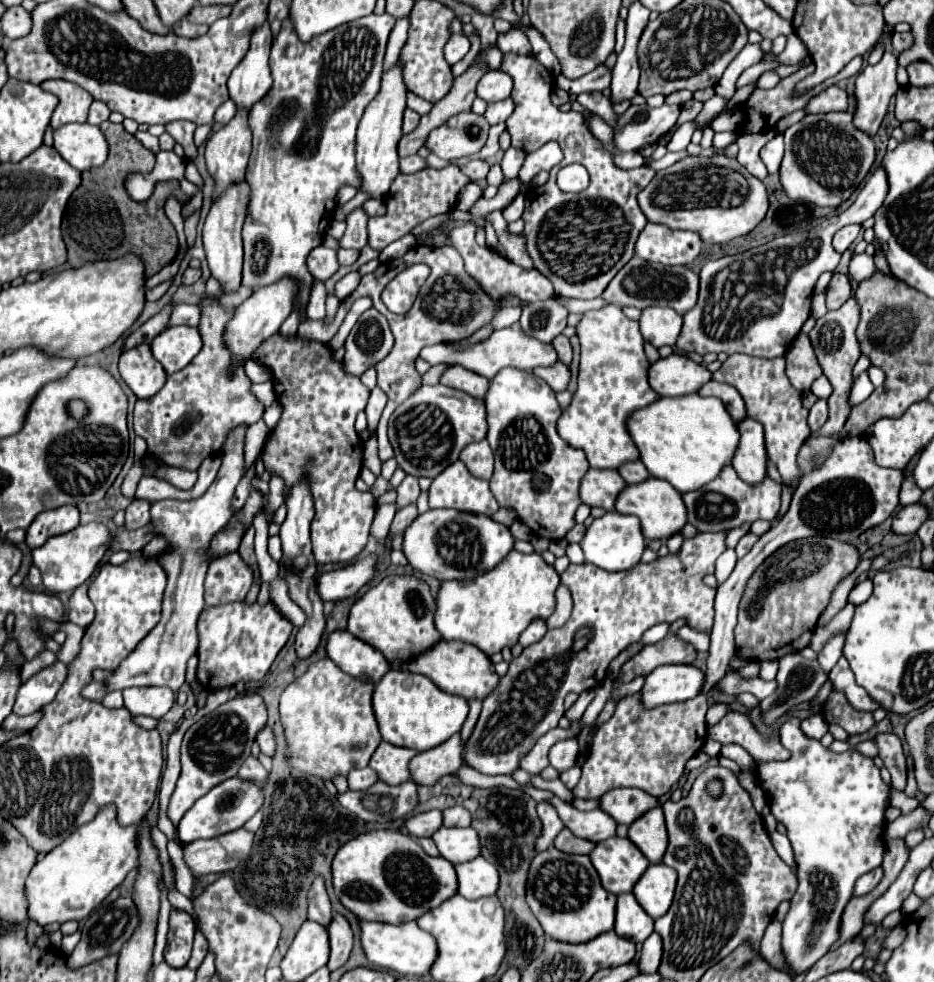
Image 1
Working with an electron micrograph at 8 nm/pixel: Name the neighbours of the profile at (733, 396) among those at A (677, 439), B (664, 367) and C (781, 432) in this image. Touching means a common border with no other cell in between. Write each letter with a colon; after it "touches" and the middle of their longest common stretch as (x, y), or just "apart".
A: touches (724, 405)
B: touches (704, 384)
C: touches (737, 390)

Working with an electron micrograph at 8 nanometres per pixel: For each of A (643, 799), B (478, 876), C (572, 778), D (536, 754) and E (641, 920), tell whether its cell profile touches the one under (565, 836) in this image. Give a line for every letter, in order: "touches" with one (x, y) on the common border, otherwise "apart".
A: apart
B: apart
C: apart
D: apart
E: apart

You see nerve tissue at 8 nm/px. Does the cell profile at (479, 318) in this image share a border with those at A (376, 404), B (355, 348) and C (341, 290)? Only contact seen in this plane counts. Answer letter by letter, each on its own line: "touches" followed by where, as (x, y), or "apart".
A: touches (384, 407)
B: touches (391, 332)
C: touches (353, 289)

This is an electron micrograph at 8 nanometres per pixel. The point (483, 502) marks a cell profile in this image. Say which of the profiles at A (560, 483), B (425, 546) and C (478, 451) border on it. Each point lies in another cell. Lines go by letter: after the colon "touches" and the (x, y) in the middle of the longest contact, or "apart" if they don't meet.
A: touches (493, 495)
B: touches (461, 511)
C: touches (471, 473)

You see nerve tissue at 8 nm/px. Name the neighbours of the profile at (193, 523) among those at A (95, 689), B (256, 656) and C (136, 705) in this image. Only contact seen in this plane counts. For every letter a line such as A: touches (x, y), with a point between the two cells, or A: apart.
A: touches (107, 686)
B: touches (196, 630)
C: touches (153, 686)

